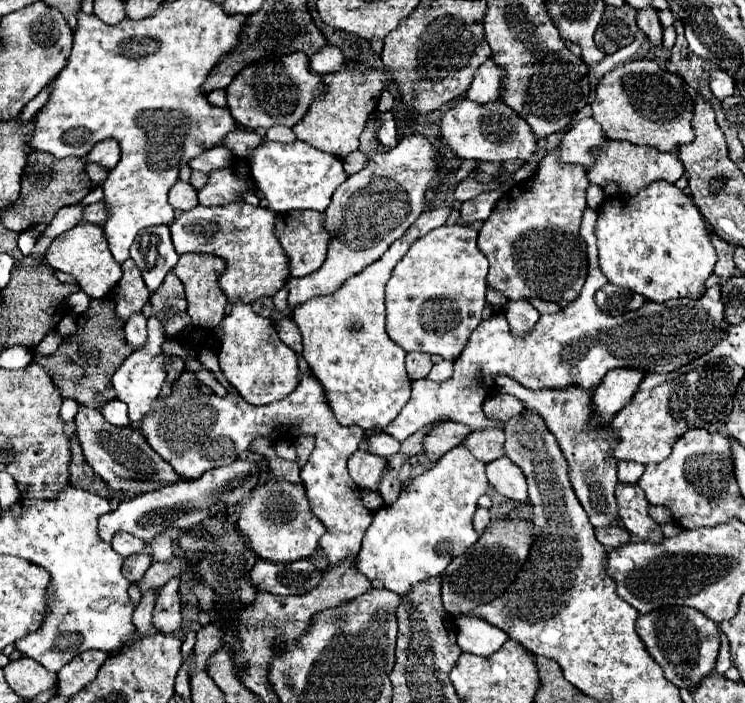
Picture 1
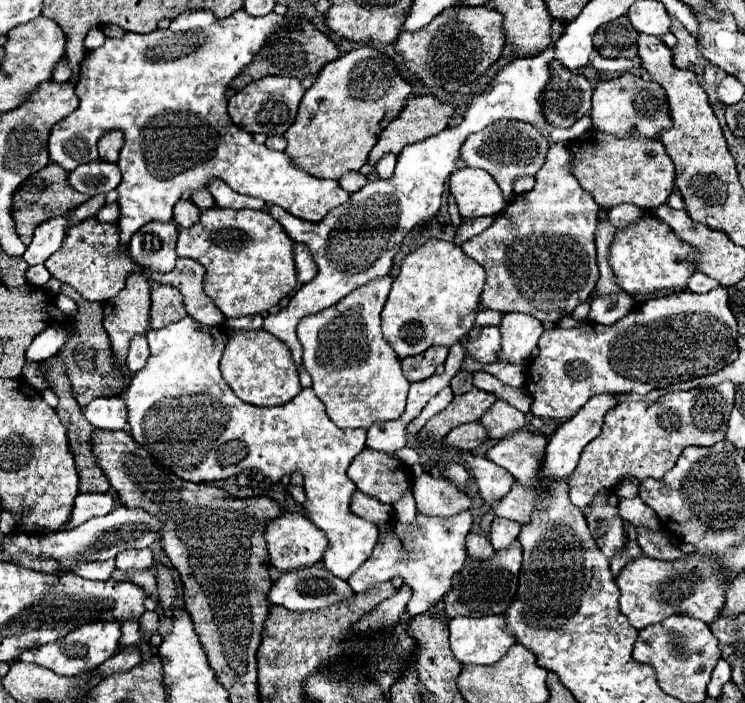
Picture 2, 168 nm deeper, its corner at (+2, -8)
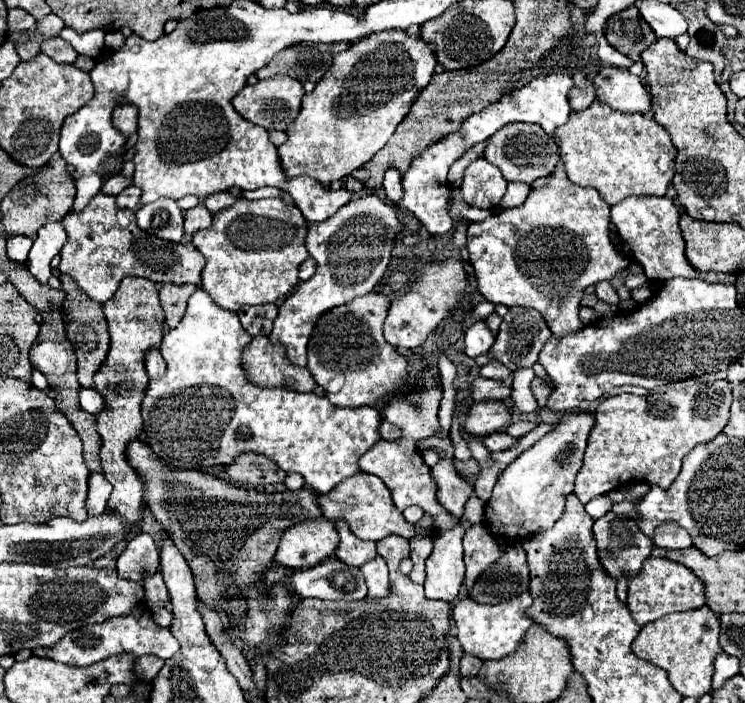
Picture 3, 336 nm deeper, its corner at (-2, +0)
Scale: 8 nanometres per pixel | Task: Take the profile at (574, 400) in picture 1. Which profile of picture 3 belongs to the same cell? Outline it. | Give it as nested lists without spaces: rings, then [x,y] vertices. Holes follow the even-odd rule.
[[[608,512],[594,522],[594,538],[598,542],[598,558],[600,558],[602,566],[606,568],[606,572],[614,578],[620,578],[622,574],[626,574],[626,576],[638,574],[638,570],[642,568],[642,562],[650,556],[650,552],[654,548],[652,538],[642,534],[642,530],[638,528],[636,522],[632,522],[626,516],[620,518],[614,512]]]

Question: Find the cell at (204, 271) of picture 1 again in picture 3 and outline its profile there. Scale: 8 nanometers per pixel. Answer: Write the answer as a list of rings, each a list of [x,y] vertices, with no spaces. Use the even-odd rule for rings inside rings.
[[[98,192],[80,214],[66,214],[64,228],[68,242],[60,250],[60,272],[72,276],[78,286],[96,302],[106,302],[116,290],[122,278],[142,276],[156,284],[194,284],[200,286],[200,274],[204,268],[204,256],[188,244],[172,244],[142,232],[136,226],[132,210],[120,210],[114,204],[114,196]]]

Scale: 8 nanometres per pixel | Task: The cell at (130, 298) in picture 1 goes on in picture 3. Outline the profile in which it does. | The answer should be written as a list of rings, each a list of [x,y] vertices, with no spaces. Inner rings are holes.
[[[124,278],[116,290],[116,294],[104,304],[104,314],[110,330],[110,352],[94,376],[94,388],[104,396],[106,410],[98,414],[96,428],[102,436],[102,468],[106,480],[114,486],[108,508],[122,514],[132,528],[140,522],[142,508],[142,480],[126,462],[126,444],[140,436],[142,432],[142,416],[140,404],[144,398],[144,390],[148,386],[148,376],[144,368],[144,350],[154,348],[162,340],[164,332],[164,312],[158,300],[158,286],[148,278]]]

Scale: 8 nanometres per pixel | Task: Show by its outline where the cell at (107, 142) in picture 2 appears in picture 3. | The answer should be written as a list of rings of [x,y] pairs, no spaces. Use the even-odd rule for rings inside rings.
[[[122,104],[122,106],[116,106],[114,110],[114,128],[120,130],[120,134],[124,134],[126,138],[130,138],[132,134],[136,134],[136,120],[138,120],[138,112],[136,112],[136,106],[132,104]]]

